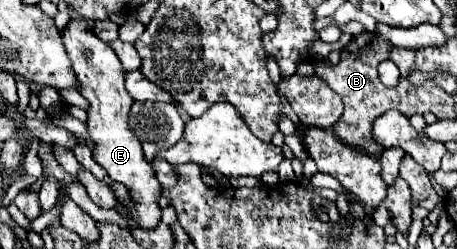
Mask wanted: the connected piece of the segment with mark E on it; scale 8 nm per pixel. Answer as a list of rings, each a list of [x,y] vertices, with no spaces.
[[[69,20],[65,32],[63,32],[63,44],[65,52],[73,64],[75,78],[79,82],[79,94],[89,102],[87,110],[87,132],[91,136],[93,148],[93,160],[107,172],[107,176],[113,182],[119,182],[129,192],[129,206],[125,208],[125,216],[141,230],[153,230],[161,222],[161,184],[155,176],[153,166],[147,162],[141,142],[137,136],[133,136],[129,128],[129,110],[133,104],[133,98],[125,90],[125,70],[121,68],[121,62],[117,60],[115,52],[109,48],[107,42],[101,42],[93,32],[89,32],[89,26],[85,20]]]

